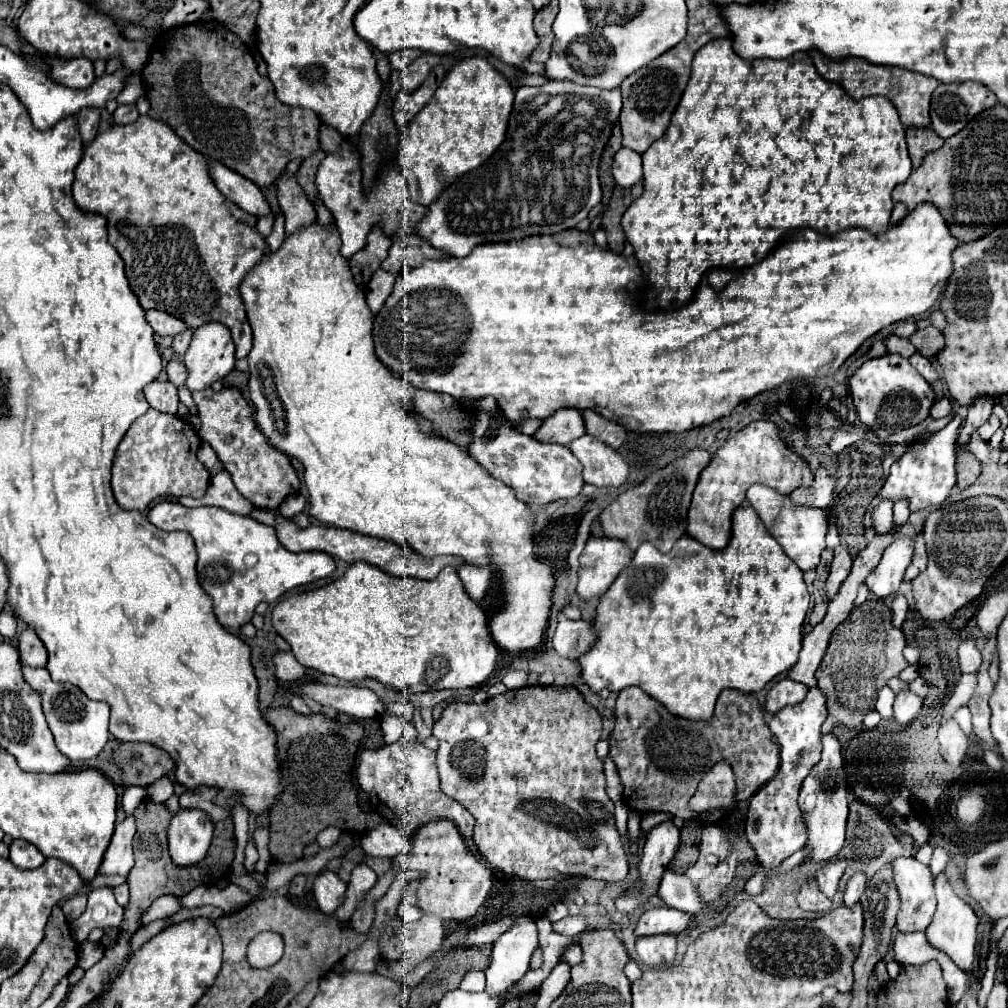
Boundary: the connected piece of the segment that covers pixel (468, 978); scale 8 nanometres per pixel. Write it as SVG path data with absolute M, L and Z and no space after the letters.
M471 970L465 974L465 978L461 980L461 990L469 990L469 992L481 992L485 988L485 974L479 970Z

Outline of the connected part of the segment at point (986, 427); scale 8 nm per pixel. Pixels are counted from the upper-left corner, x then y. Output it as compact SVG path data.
M991 416L991 418L989 418L989 420L987 420L987 422L985 422L977 432L979 432L979 436L987 442L987 440L997 432L997 428L999 428L999 426L1001 426L1001 424L999 424L997 416Z

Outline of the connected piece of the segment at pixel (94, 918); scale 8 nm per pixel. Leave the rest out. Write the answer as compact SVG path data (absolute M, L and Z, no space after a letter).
M103 886L92 890L87 895L85 912L71 924L73 940L81 944L93 928L109 928L109 926L123 926L125 924L125 910L117 904L111 886Z

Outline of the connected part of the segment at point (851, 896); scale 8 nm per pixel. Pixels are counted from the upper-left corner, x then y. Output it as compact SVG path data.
M855 874L851 876L851 880L847 882L847 888L845 888L845 904L847 906L855 906L863 894L867 886L867 880L865 880L865 874Z

